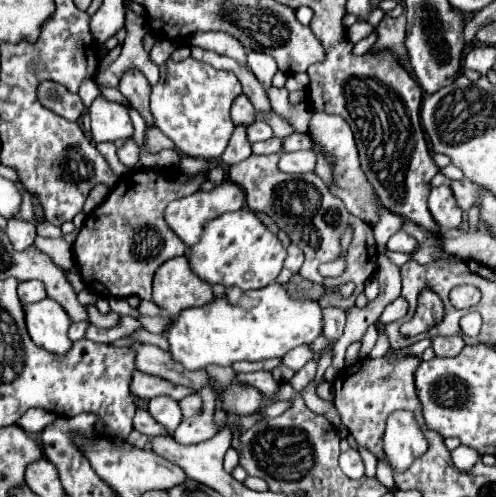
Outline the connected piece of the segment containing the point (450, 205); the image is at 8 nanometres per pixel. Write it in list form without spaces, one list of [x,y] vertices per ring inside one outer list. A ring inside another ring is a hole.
[[[444,182],[438,188],[432,188],[430,198],[428,198],[428,208],[430,208],[430,214],[436,220],[438,228],[442,228],[442,230],[460,228],[462,210],[460,210],[460,206],[454,200],[448,182]]]

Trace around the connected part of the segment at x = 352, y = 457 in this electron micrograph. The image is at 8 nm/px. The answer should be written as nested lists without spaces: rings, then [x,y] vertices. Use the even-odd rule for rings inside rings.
[[[352,450],[342,452],[338,462],[340,462],[340,470],[342,470],[348,478],[360,480],[360,478],[364,476],[364,464],[362,464],[362,458],[360,458],[358,452],[352,452]]]

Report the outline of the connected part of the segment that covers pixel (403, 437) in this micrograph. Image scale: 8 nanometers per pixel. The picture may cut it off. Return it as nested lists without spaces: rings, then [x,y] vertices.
[[[392,412],[386,420],[385,445],[390,445],[390,461],[396,470],[408,468],[414,458],[428,450],[428,444],[412,416],[412,412]]]

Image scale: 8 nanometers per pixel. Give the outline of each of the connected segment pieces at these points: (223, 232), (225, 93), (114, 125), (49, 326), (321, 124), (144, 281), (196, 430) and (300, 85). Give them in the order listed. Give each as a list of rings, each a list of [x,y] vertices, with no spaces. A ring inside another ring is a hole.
[[[240,208],[236,212],[226,212],[224,216],[212,220],[204,228],[200,244],[192,246],[188,252],[190,268],[206,280],[208,284],[238,286],[242,290],[264,288],[276,280],[282,270],[286,250],[278,238],[256,218],[250,208]]]
[[[186,58],[182,62],[166,60],[160,66],[160,82],[152,88],[150,110],[156,126],[174,142],[184,156],[212,160],[222,156],[234,132],[230,106],[242,94],[242,86],[234,72],[216,70],[210,64]]]
[[[98,96],[88,112],[92,120],[94,142],[114,142],[118,138],[128,140],[132,136],[132,122],[124,106]]]
[[[40,300],[36,304],[26,304],[26,324],[28,332],[38,348],[44,348],[50,354],[66,356],[72,348],[68,338],[68,328],[72,324],[70,316],[54,300]]]
[[[312,112],[312,122],[310,122],[310,136],[322,144],[322,148],[330,154],[336,156],[336,168],[334,168],[334,182],[336,188],[332,188],[332,194],[340,196],[340,200],[346,204],[348,212],[354,216],[362,218],[366,224],[376,224],[376,206],[372,204],[372,186],[368,184],[364,172],[360,170],[358,162],[358,150],[354,144],[354,134],[348,126],[348,122],[340,116],[330,116],[326,112]]]
[[[130,170],[126,176],[118,178],[116,188],[110,190],[108,198],[86,216],[84,226],[74,242],[74,250],[72,250],[74,262],[76,262],[76,268],[86,288],[100,298],[140,296],[142,300],[150,300],[152,298],[152,276],[158,270],[158,266],[164,264],[164,260],[186,254],[184,242],[178,240],[178,236],[172,236],[170,228],[164,224],[164,216],[162,216],[164,208],[172,200],[196,192],[202,180],[204,180],[204,174],[196,174],[192,182],[182,186],[174,180],[174,176],[164,176],[164,172],[136,172],[136,170]]]
[[[202,388],[200,392],[202,400],[204,400],[204,412],[200,416],[194,416],[194,418],[184,418],[180,422],[180,426],[176,428],[174,432],[174,440],[176,442],[184,442],[184,444],[196,444],[196,442],[202,442],[202,440],[208,440],[212,438],[218,428],[212,420],[212,414],[214,414],[214,394],[212,394],[212,388]]]
[[[304,72],[304,74],[290,76],[290,78],[288,78],[288,82],[286,82],[286,88],[288,88],[290,92],[294,92],[294,90],[306,90],[306,88],[308,88],[308,84],[310,84],[310,78],[308,78],[308,74]]]

